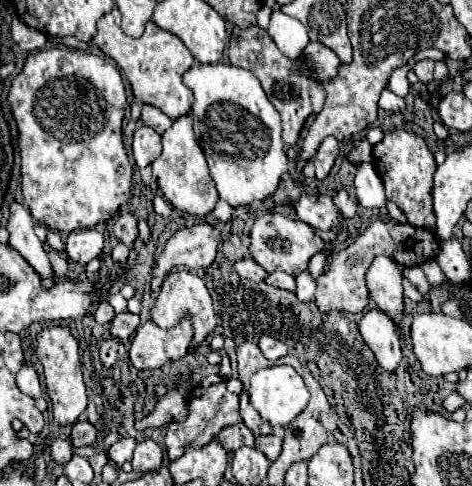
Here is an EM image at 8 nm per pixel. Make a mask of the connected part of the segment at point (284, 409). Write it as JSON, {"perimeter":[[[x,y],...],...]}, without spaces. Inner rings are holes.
{"perimeter":[[[274,365],[274,367],[268,367],[268,369],[260,369],[256,375],[252,375],[248,395],[250,395],[250,403],[260,413],[262,421],[270,423],[272,427],[290,425],[290,421],[298,413],[304,411],[304,407],[308,403],[308,397],[310,397],[302,377],[288,365]]]}

